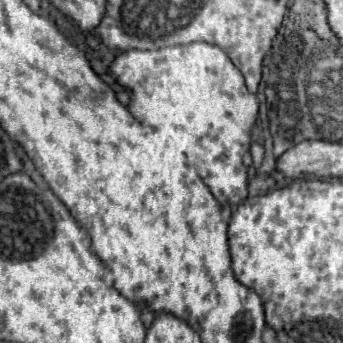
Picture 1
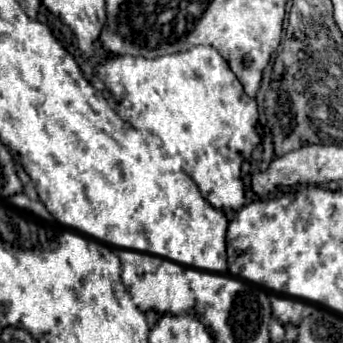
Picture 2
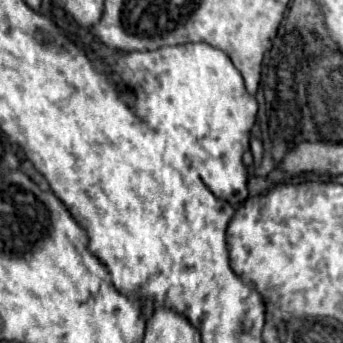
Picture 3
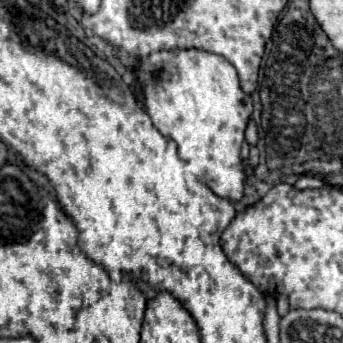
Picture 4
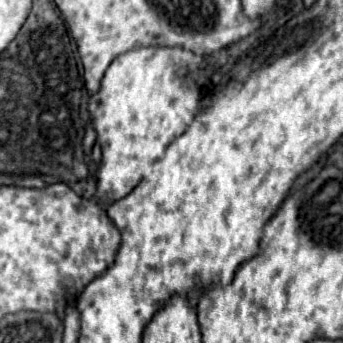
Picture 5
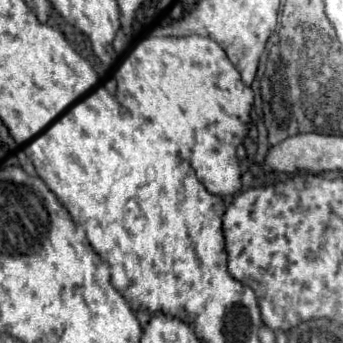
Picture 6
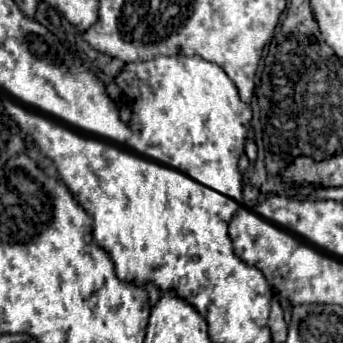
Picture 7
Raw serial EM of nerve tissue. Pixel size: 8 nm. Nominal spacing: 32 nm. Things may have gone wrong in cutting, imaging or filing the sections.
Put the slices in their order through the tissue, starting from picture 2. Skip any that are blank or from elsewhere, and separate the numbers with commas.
2, 6, 1, 3, 7, 5, 4

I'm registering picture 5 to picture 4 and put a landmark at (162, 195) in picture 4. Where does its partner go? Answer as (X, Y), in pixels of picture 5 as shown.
(180, 195)

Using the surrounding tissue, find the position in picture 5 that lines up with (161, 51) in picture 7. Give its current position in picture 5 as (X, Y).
(175, 41)

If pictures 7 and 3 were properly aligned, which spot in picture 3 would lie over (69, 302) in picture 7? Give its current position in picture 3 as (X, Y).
(65, 309)

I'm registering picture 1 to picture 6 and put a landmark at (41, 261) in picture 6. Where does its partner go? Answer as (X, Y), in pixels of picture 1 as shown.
(47, 268)

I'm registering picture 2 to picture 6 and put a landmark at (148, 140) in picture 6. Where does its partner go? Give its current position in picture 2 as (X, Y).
(151, 156)

